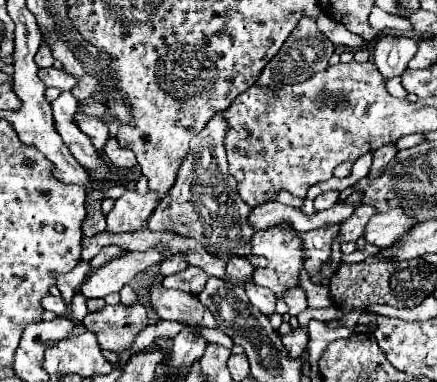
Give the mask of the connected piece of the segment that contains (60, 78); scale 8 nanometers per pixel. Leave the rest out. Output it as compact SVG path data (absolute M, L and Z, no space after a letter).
M49 67L49 69L41 69L39 71L39 79L45 83L45 87L57 87L61 91L71 91L77 85L77 79L63 73L61 69Z

